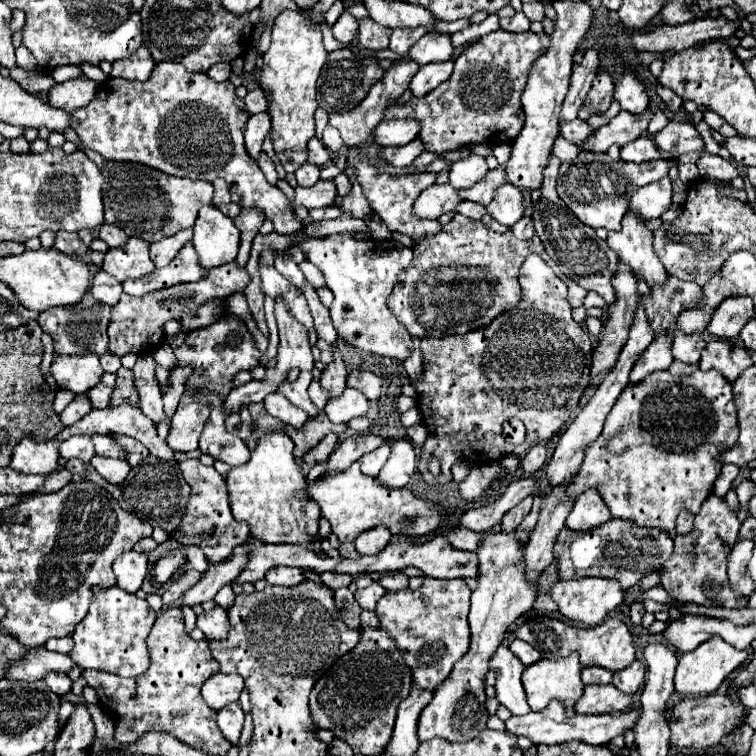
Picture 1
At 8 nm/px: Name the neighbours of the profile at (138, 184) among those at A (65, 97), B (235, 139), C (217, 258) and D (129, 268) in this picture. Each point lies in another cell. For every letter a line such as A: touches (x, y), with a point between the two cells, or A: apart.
A: apart
B: touches (150, 167)
C: touches (198, 211)
D: touches (139, 237)

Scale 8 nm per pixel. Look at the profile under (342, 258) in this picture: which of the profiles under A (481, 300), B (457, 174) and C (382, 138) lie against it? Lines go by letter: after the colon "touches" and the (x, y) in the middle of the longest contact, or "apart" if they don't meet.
A: touches (391, 293)
B: apart
C: apart

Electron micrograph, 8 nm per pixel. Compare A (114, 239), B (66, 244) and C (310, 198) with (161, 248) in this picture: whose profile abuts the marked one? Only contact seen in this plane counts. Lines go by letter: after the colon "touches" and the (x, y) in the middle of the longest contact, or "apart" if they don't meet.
A: apart
B: apart
C: apart

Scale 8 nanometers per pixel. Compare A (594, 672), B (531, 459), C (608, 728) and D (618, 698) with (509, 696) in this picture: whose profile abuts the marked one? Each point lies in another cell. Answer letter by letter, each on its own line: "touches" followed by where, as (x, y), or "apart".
A: apart
B: apart
C: touches (521, 714)
D: apart

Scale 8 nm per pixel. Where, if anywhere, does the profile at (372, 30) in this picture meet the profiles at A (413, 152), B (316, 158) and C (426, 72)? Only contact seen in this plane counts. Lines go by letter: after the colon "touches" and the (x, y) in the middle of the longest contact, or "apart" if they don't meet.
A: apart
B: apart
C: apart

